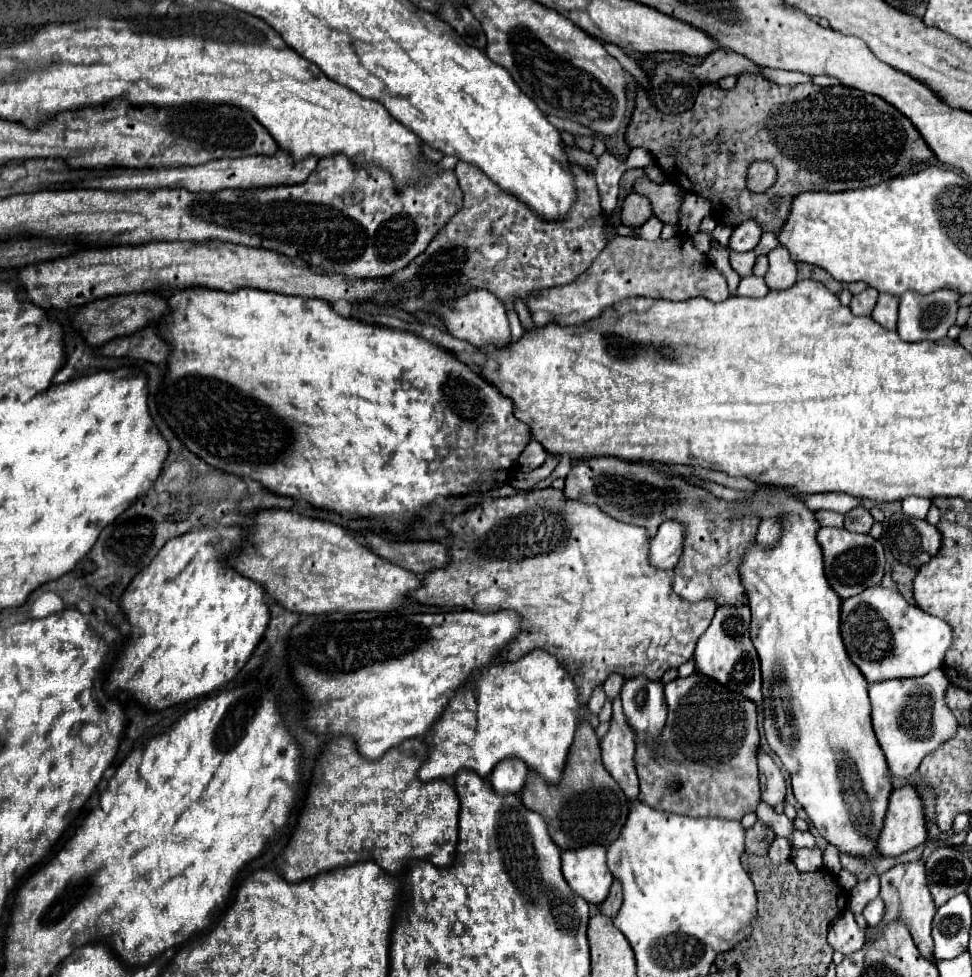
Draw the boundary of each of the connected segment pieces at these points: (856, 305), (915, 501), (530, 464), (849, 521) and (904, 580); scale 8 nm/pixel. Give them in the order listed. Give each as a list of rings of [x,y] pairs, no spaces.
[[[866,288],[864,292],[856,294],[850,302],[850,310],[854,316],[870,316],[878,300],[878,292],[874,288]]]
[[[910,496],[910,498],[904,498],[902,500],[902,510],[906,516],[912,516],[912,518],[920,518],[924,520],[928,510],[930,510],[932,502],[928,498],[916,498],[916,496]]]
[[[532,440],[530,446],[524,450],[524,454],[520,454],[520,462],[518,462],[518,468],[522,468],[524,472],[530,472],[530,470],[536,470],[544,464],[546,460],[546,450],[542,448],[540,442]]]
[[[864,506],[852,508],[844,520],[844,528],[848,532],[858,532],[858,534],[868,534],[872,524],[874,524],[874,518],[870,516],[868,508],[864,508]]]
[[[894,562],[894,570],[892,570],[892,578],[894,582],[898,584],[898,592],[910,602],[914,604],[914,594],[912,594],[912,582],[916,578],[918,570],[912,568],[912,566],[904,566],[904,564],[898,564]]]

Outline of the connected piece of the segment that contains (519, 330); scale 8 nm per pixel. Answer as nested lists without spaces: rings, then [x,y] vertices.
[[[506,310],[506,313],[510,322],[512,339],[517,340],[524,335],[525,330],[522,327],[518,314],[515,310]]]

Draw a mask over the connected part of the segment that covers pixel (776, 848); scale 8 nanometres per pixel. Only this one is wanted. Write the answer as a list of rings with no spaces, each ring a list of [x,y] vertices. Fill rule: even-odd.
[[[776,838],[768,850],[768,858],[772,860],[774,866],[780,866],[782,862],[790,860],[790,850],[792,850],[792,846],[786,838]]]

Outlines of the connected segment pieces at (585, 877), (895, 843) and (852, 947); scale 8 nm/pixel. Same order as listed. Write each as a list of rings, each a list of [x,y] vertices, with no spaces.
[[[588,846],[584,850],[564,850],[562,874],[568,886],[594,906],[600,906],[608,898],[614,880],[606,866],[606,848],[602,846]]]
[[[906,784],[892,792],[876,848],[886,858],[896,858],[926,842],[926,822],[918,792]]]
[[[844,910],[828,930],[828,942],[844,956],[860,950],[866,942],[866,928],[860,928],[850,910]]]

